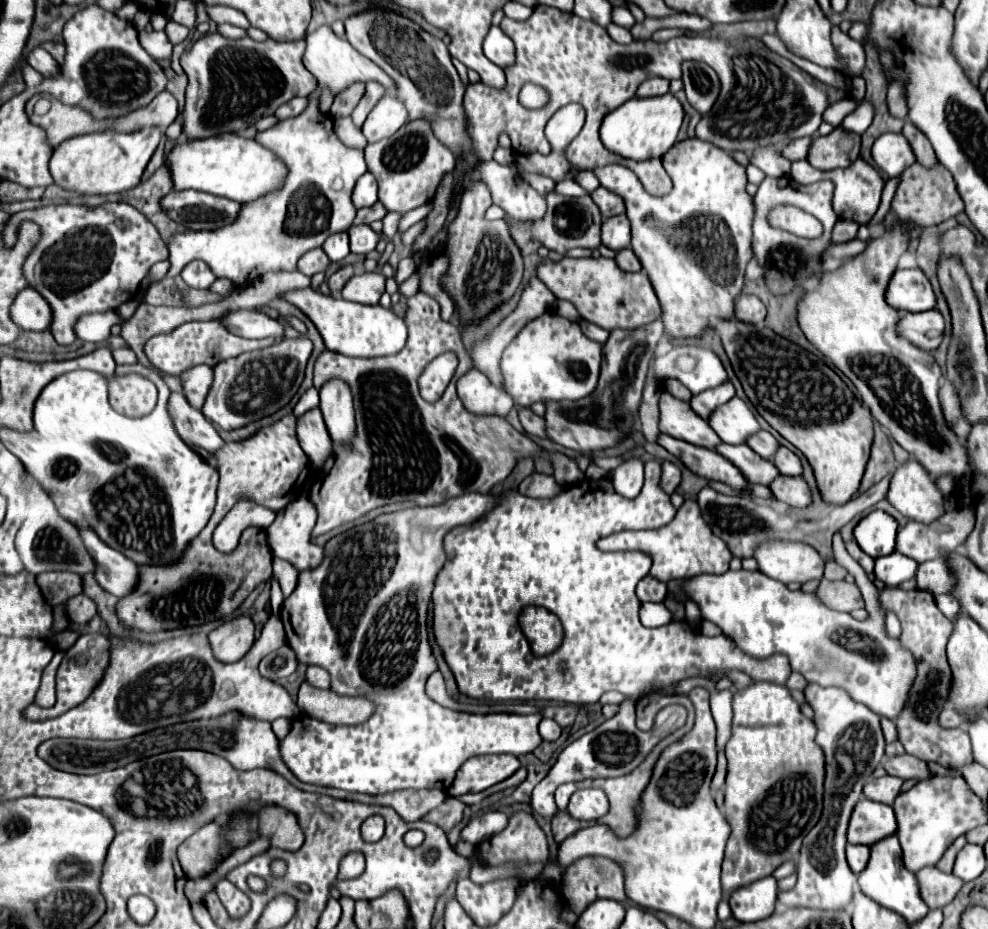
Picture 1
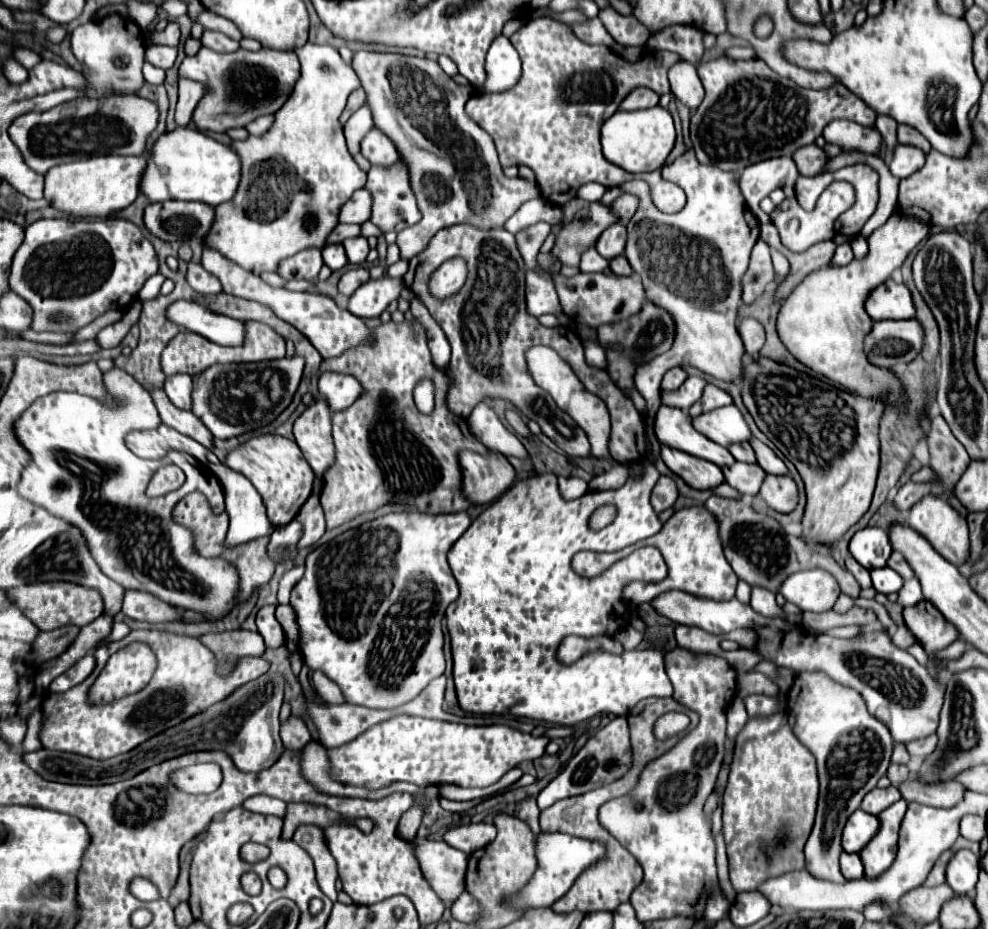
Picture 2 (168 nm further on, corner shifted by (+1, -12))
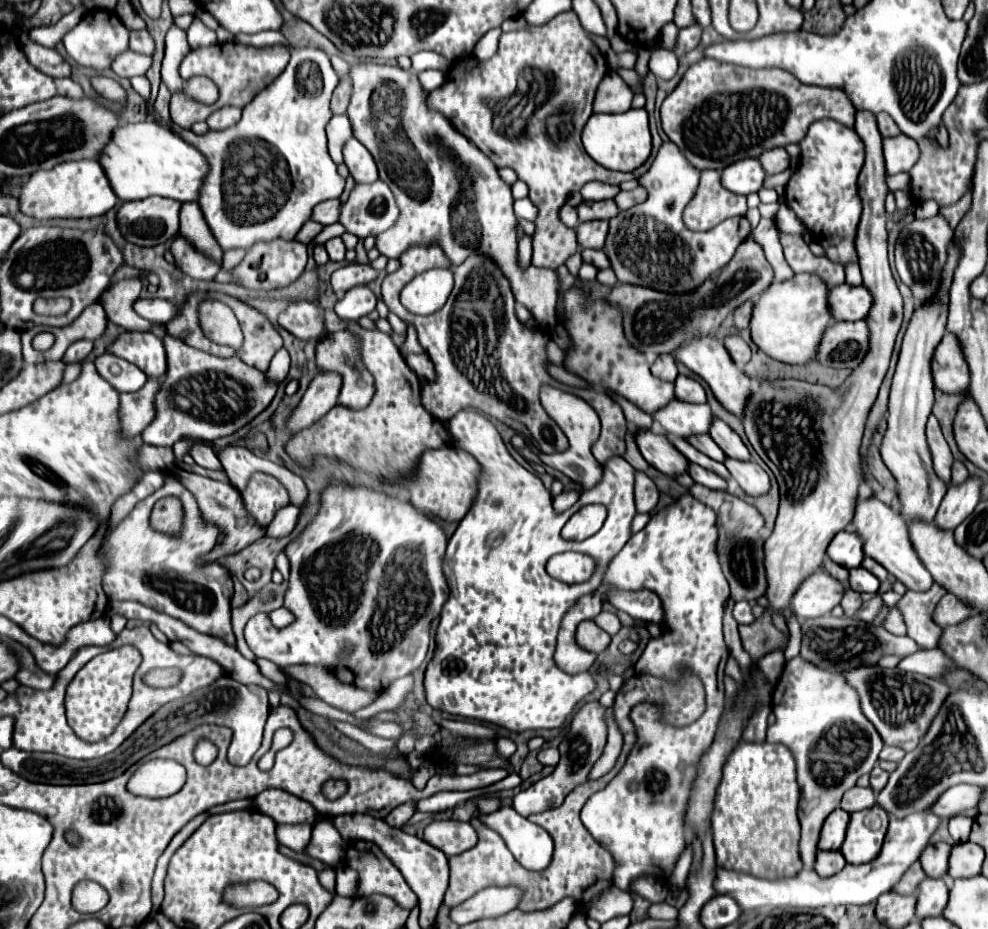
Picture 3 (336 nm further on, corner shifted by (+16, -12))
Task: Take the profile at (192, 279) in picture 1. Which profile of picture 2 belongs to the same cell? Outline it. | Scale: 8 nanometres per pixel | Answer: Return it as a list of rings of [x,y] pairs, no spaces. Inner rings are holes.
[[[189,262],[189,270],[187,270],[187,280],[191,284],[191,288],[195,288],[201,294],[219,294],[223,288],[219,284],[219,278],[213,276],[211,272],[207,272],[201,264],[193,264]]]

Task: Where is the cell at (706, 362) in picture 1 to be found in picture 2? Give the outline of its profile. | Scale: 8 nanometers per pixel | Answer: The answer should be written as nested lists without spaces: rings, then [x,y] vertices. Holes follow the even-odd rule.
[[[689,376],[683,386],[677,388],[677,392],[661,392],[661,404],[667,406],[675,406],[675,408],[683,408],[683,412],[687,412],[691,408],[691,404],[695,404],[705,388],[705,380],[697,378],[697,376]]]

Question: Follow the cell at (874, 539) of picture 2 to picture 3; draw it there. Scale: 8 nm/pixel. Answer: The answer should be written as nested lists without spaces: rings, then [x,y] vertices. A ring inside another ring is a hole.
[[[842,530],[832,538],[832,542],[828,546],[828,556],[836,564],[840,564],[848,570],[858,568],[864,560],[864,544],[856,532],[850,534],[850,532]]]

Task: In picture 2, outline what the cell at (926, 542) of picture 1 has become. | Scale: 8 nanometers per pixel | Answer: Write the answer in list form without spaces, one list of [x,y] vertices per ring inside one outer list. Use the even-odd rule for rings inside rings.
[[[893,552],[887,560],[887,566],[895,572],[899,572],[899,576],[903,576],[903,580],[909,580],[913,576],[913,570],[909,568],[909,564],[905,562],[905,558],[899,552]]]

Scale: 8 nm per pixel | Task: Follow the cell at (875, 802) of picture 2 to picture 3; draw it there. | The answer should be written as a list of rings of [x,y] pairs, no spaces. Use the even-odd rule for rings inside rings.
[[[854,786],[852,790],[848,790],[844,794],[840,808],[844,808],[848,814],[852,814],[852,812],[858,812],[858,810],[872,808],[874,804],[876,804],[876,792],[872,788]]]

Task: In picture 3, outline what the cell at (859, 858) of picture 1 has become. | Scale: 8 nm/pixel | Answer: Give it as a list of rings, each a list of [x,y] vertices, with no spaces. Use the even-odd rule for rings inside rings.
[[[820,850],[816,854],[816,868],[814,870],[820,876],[832,876],[832,874],[840,872],[844,866],[846,866],[846,860],[844,860],[844,856],[840,852],[832,852],[832,850],[824,852],[824,850]]]

